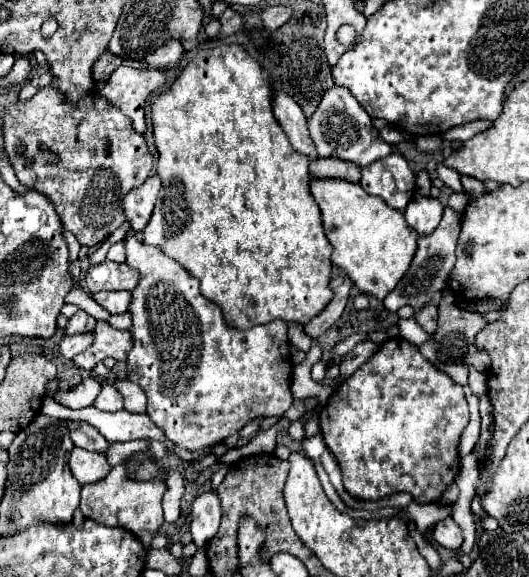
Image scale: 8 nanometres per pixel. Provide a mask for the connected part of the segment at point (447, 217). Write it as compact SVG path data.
M444 208L444 216L442 216L438 228L430 236L424 236L422 240L418 240L418 248L416 248L416 254L414 254L414 260L412 260L408 272L402 276L398 286L384 298L384 306L388 312L396 312L398 308L402 308L406 304L420 310L422 306L426 306L432 300L434 294L438 294L446 286L448 276L456 262L454 250L456 250L456 240L460 234L460 220L462 220L462 216L456 210Z

